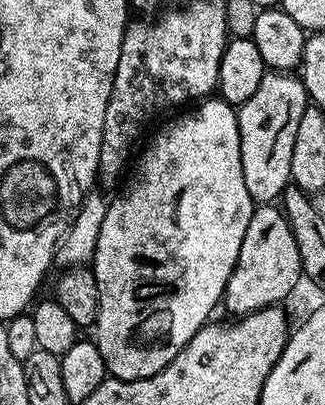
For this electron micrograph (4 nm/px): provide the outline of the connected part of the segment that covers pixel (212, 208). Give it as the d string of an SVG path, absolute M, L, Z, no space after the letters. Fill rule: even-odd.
M220 97L200 100L192 108L193 115L186 119L173 119L153 140L149 148L141 155L129 184L121 191L117 200L110 202L106 209L103 225L99 230L98 247L95 249L91 270L97 282L97 321L95 324L95 342L99 353L103 353L106 372L114 379L146 379L155 373L165 370L165 366L175 358L182 349L195 337L199 328L210 322L212 313L222 302L225 286L235 269L247 225L251 221L255 204L251 193L247 193L247 181L243 181L243 157L239 149L239 121L237 112L230 103Z

